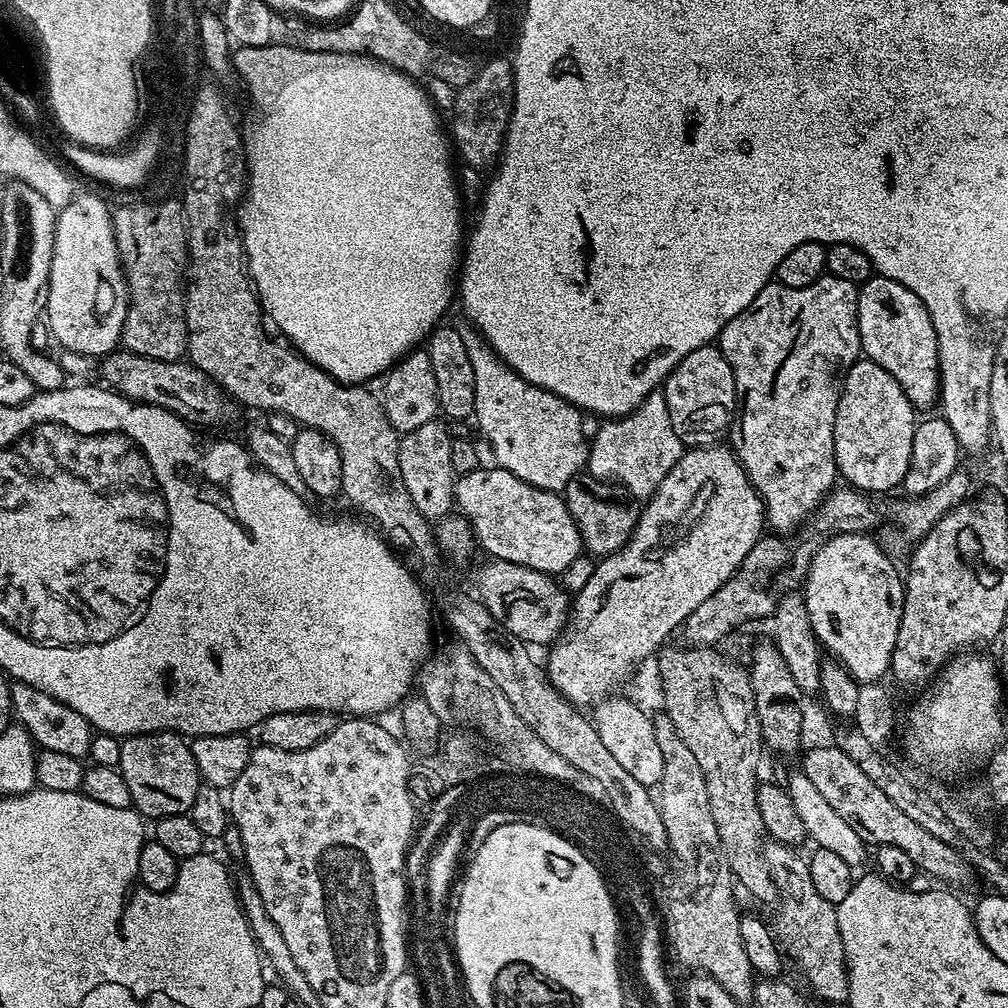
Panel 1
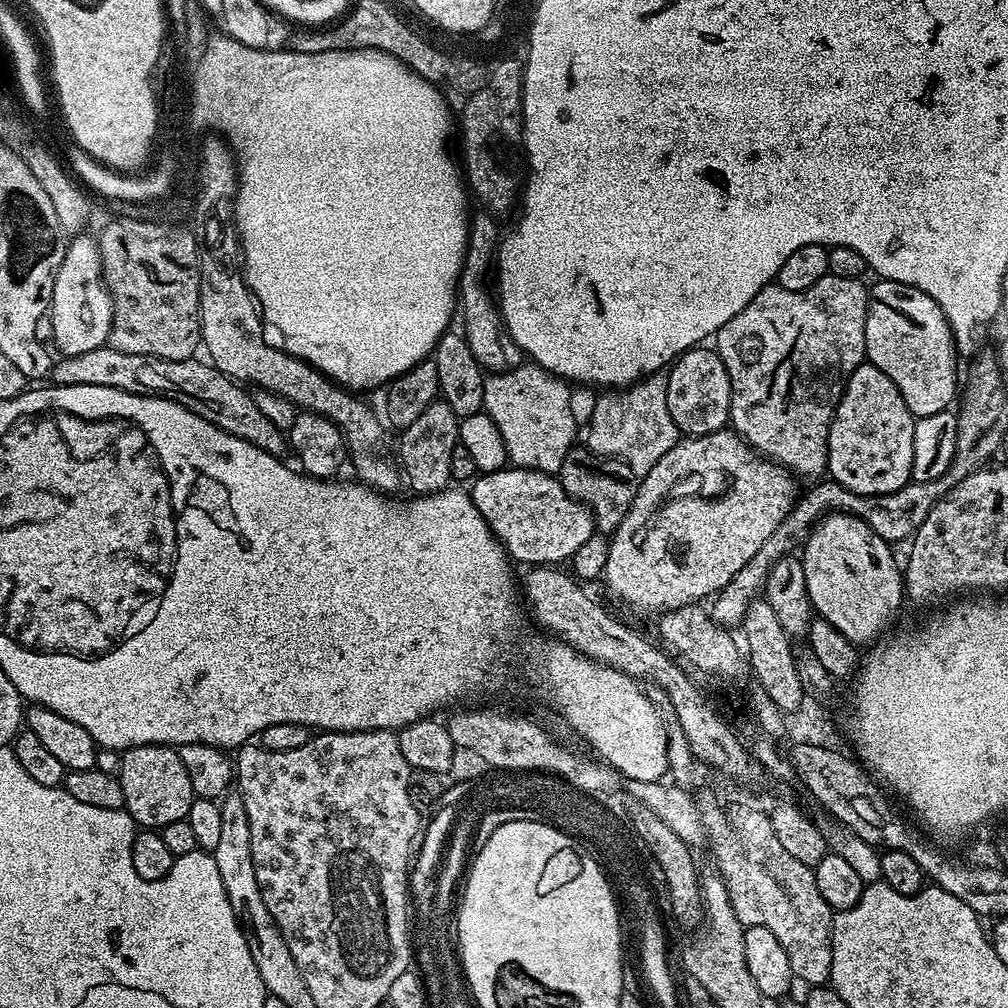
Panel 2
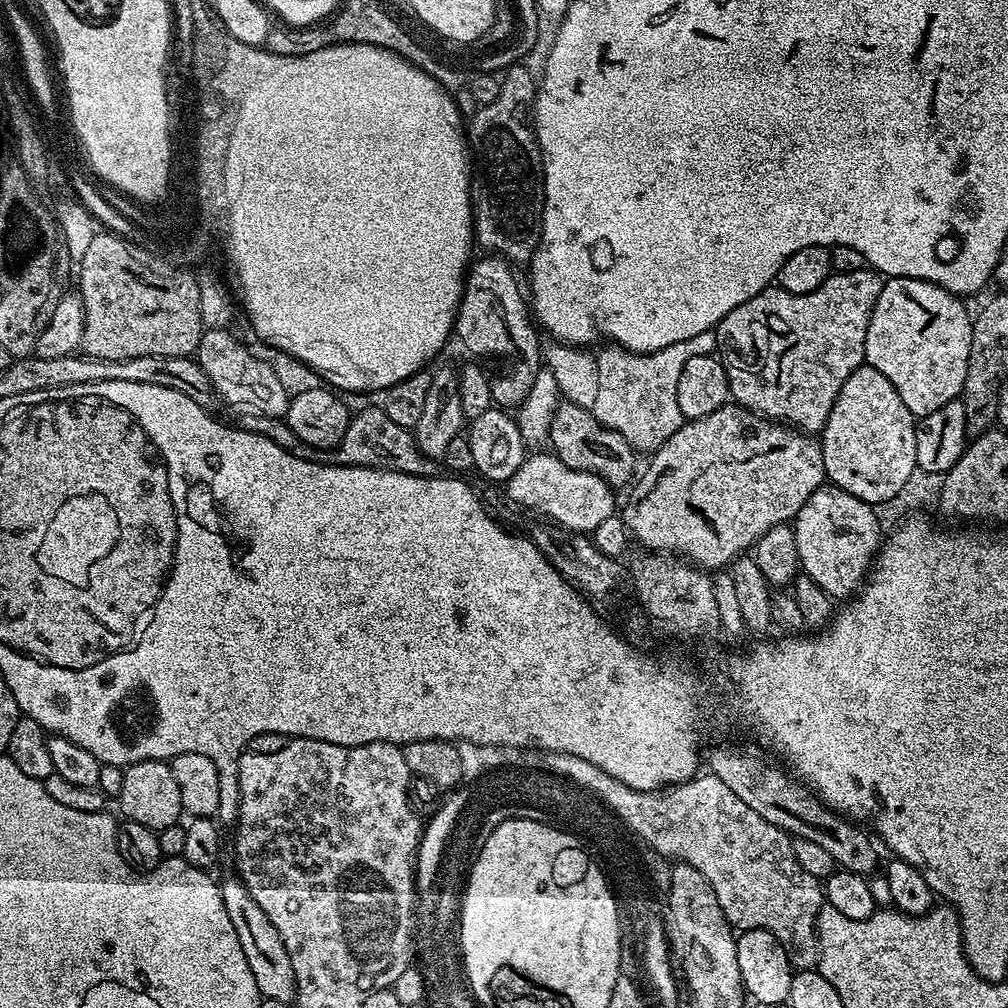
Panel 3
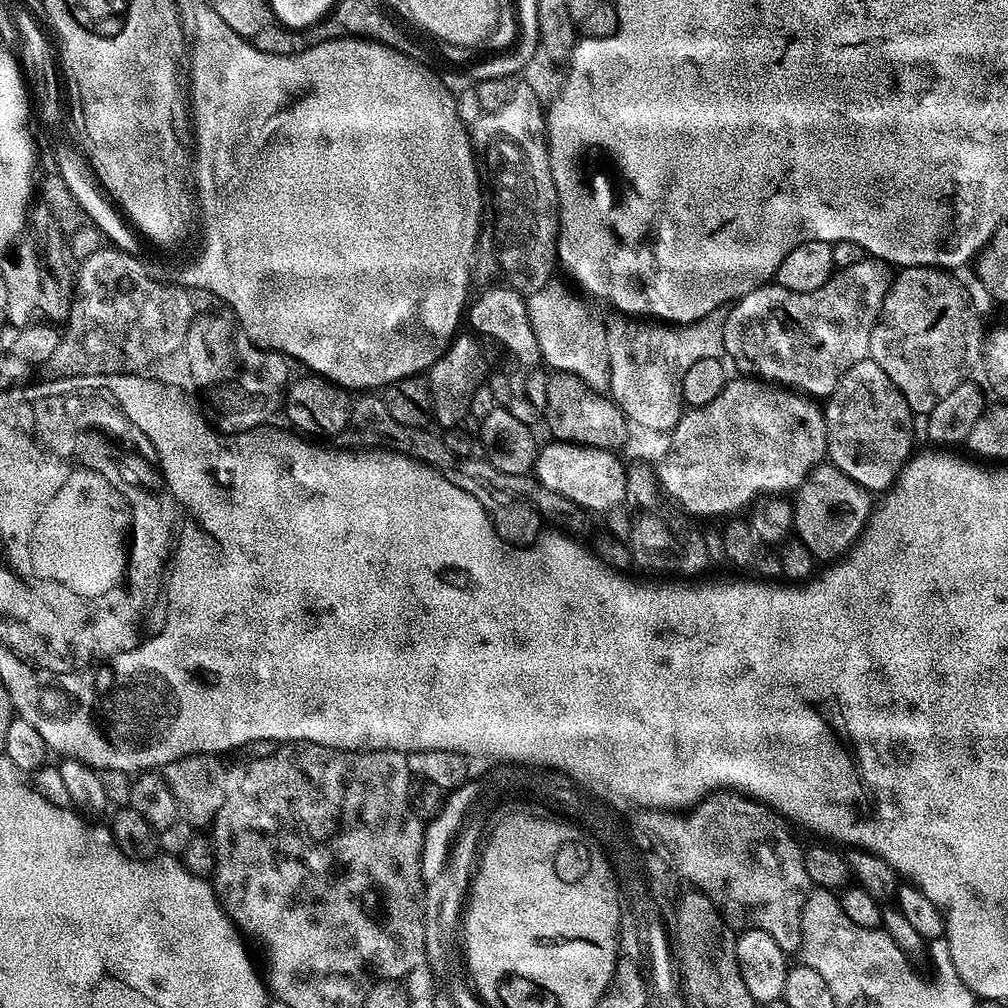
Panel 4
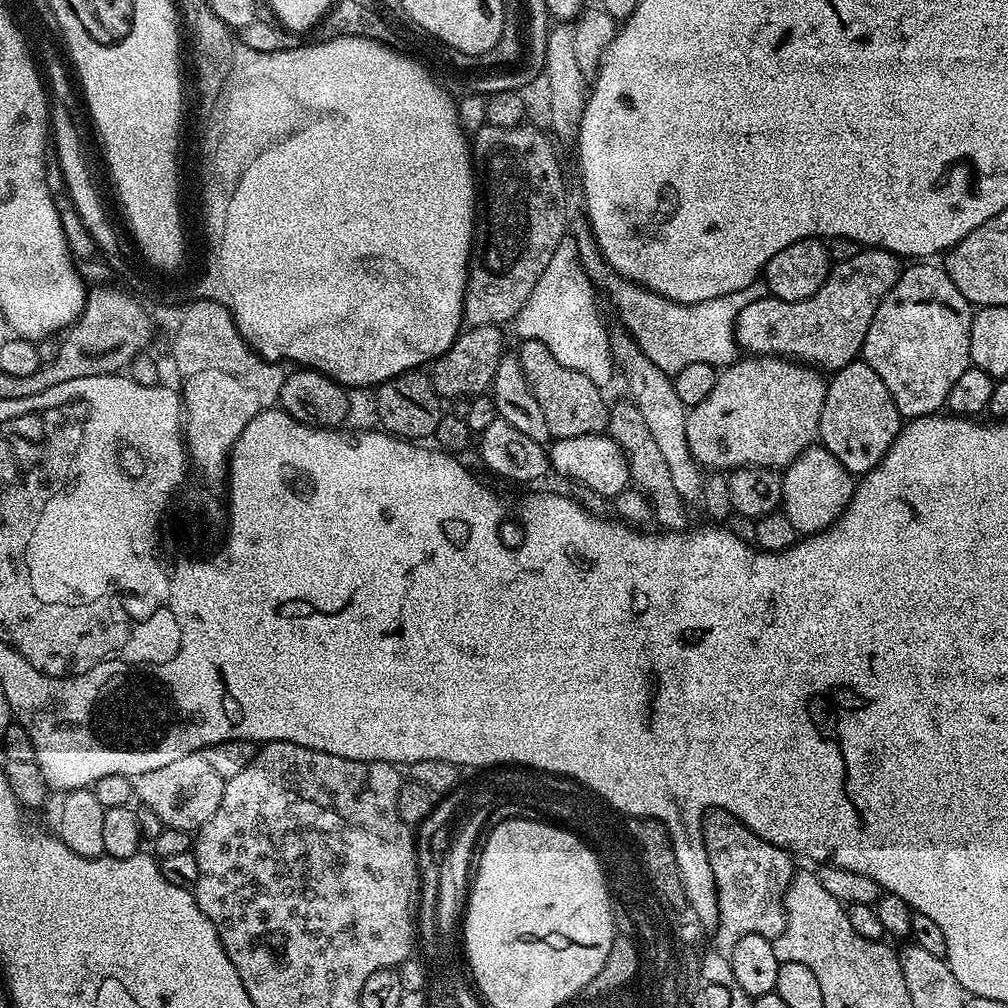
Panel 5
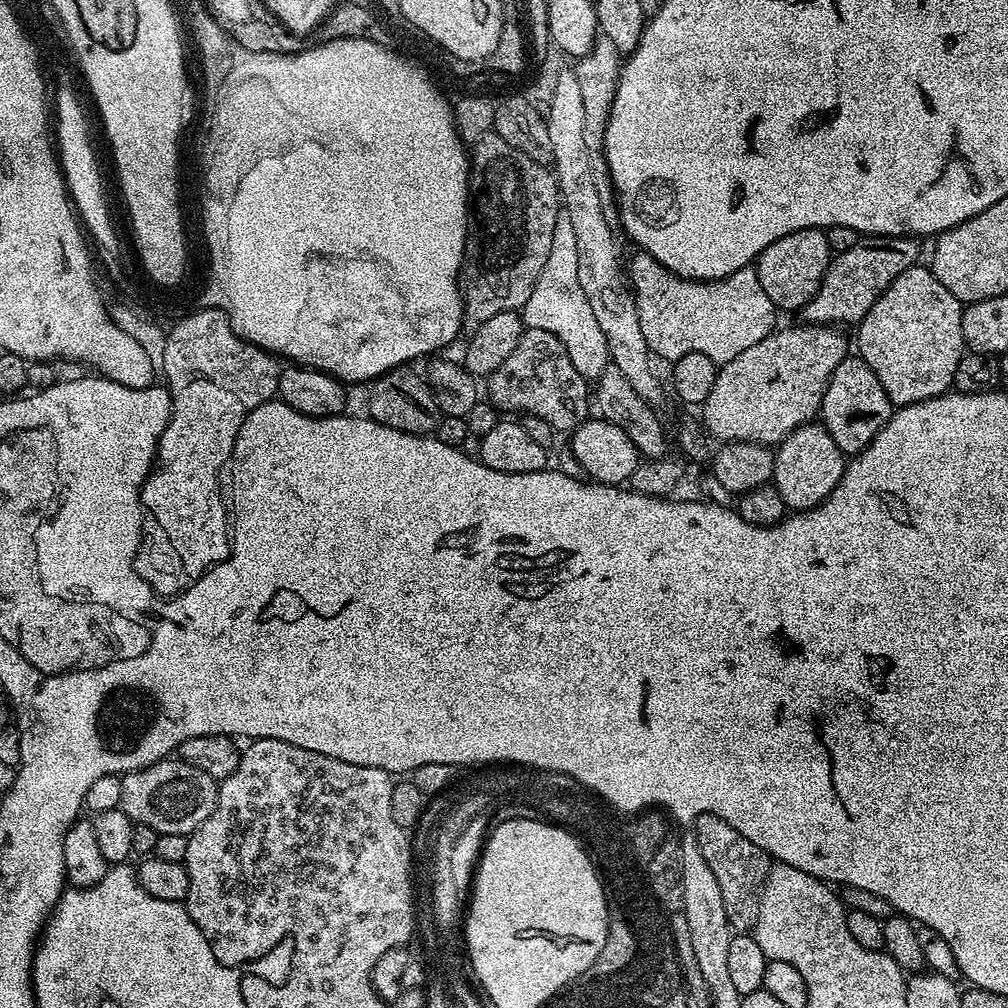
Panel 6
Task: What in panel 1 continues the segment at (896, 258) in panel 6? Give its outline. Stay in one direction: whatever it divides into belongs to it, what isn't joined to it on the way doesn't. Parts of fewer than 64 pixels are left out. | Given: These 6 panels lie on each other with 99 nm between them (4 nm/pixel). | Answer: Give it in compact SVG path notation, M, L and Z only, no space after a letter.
M827 274L821 276L818 282L805 288L791 288L779 282L767 284L758 294L758 298L754 298L754 302L750 302L750 306L746 306L746 310L742 310L742 314L738 314L734 318L730 318L730 322L726 322L726 326L718 337L718 347L726 358L726 362L730 362L730 370L734 370L734 382L736 383L736 411L734 423L730 428L730 437L732 436L730 447L736 453L736 459L744 467L744 472L764 502L764 519L767 527L776 534L791 533L793 530L799 529L811 517L817 506L824 501L825 494L832 491L838 480L836 455L834 454L834 418L838 414L840 391L844 385L846 374L850 370L850 366L862 356L860 335L858 334L857 285L846 282L846 278Z

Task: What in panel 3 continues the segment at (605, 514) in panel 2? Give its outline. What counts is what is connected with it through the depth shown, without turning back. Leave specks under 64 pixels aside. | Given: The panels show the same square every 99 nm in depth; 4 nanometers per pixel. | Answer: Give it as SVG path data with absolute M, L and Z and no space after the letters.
M560 402L553 415L548 440L552 446L551 451L563 464L574 470L598 474L614 490L620 490L623 484L631 485L637 475L637 453L626 442L626 438L605 428L593 412L582 406Z

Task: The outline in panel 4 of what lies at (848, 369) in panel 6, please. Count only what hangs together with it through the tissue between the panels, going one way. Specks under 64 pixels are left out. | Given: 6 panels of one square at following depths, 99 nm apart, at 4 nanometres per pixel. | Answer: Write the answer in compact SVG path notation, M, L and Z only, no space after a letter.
M870 358L854 362L823 401L822 411L826 422L827 459L833 466L870 494L880 494L890 488L914 452L914 414L894 382L886 378L882 366Z

